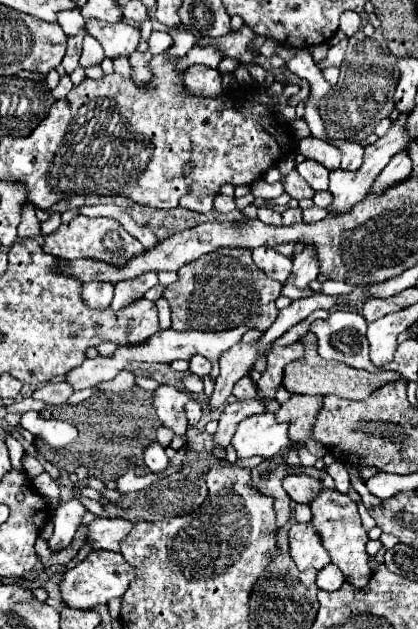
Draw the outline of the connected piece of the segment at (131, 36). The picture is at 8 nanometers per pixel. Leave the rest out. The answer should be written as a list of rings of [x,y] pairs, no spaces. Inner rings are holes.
[[[87,19],[85,21],[85,29],[89,35],[93,35],[105,49],[105,55],[115,59],[119,55],[125,55],[129,57],[135,49],[137,49],[137,43],[141,39],[139,35],[139,29],[129,25],[129,23],[103,23],[101,19]]]

